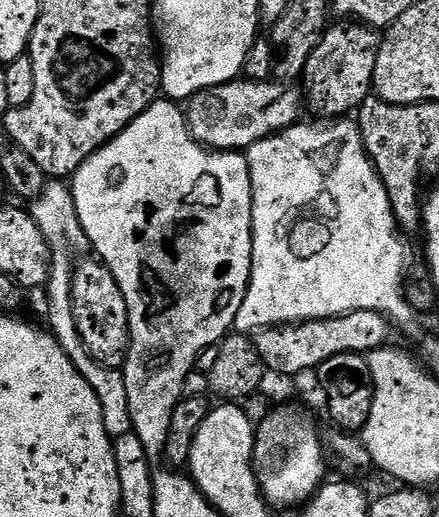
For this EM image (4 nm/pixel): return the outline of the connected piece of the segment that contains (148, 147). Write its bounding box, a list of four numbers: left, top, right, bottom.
[70,99,252,459]

